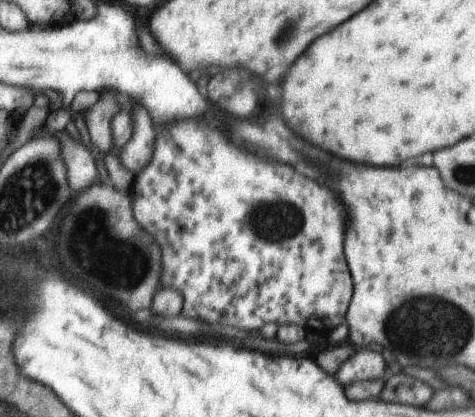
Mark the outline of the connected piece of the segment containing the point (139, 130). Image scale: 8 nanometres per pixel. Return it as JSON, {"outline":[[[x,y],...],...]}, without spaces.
{"outline":[[[139,108],[135,114],[137,126],[132,142],[123,149],[119,157],[123,166],[131,168],[137,175],[137,172],[143,172],[155,154],[155,146],[157,146],[157,130],[155,130],[155,122],[153,118],[147,114],[147,108]]]}

